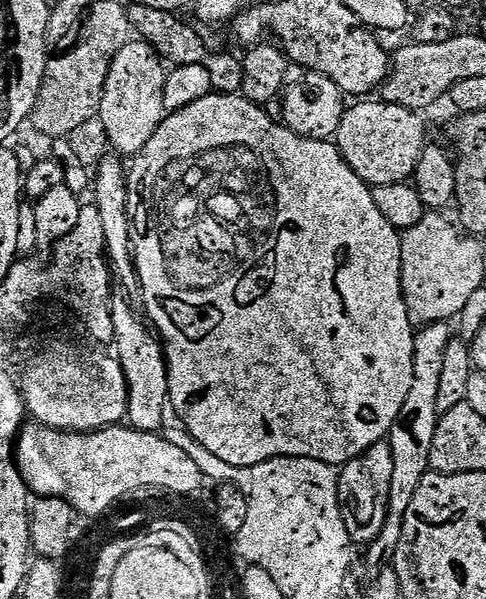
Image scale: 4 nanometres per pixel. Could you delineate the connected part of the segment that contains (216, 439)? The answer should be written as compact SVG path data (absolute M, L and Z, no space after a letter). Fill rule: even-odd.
M214 92L203 100L195 100L195 104L187 104L187 108L166 113L161 126L147 140L147 144L132 159L128 167L129 175L129 219L131 220L131 240L133 241L133 263L137 265L137 280L139 283L139 295L145 301L144 313L151 323L152 329L160 338L165 348L165 363L169 366L169 401L175 407L175 414L181 417L180 425L188 430L189 435L207 452L215 452L219 460L227 460L227 464L236 466L258 466L267 460L276 458L310 458L326 462L328 466L340 468L345 463L355 460L363 452L367 452L376 442L384 442L388 439L393 426L403 412L403 404L407 404L407 396L413 387L413 379L417 377L415 372L415 322L409 317L409 309L405 303L405 289L401 283L401 247L402 235L389 223L387 216L379 212L378 205L373 199L372 189L357 175L345 162L340 150L332 141L317 141L315 139L301 138L294 134L280 121L272 122L264 114L262 107L256 102L250 102L240 93L220 94ZM202 302L212 302L207 310Z

